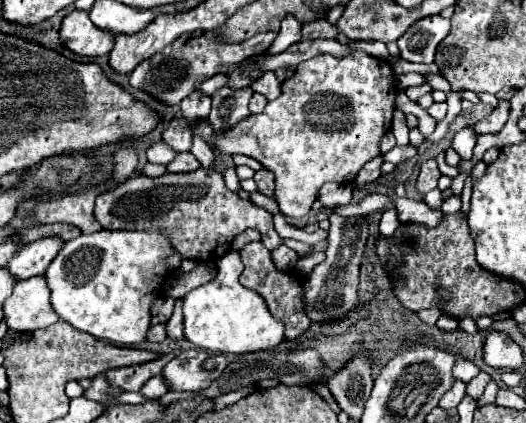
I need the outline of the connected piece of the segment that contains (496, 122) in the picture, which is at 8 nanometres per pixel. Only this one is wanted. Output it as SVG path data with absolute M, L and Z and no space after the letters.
M501 100L500 105L482 121L472 125L472 131L476 135L486 135L486 133L498 133L504 127L509 116L509 103L507 100Z

